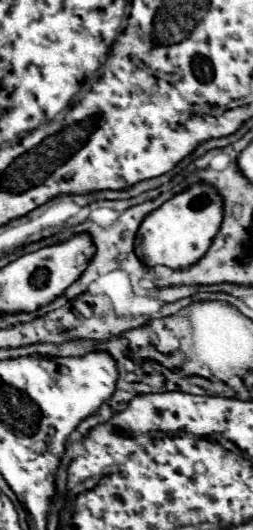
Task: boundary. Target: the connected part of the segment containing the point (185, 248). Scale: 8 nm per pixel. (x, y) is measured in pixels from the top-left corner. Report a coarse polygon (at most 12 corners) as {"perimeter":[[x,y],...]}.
{"perimeter":[[196,182],[152,210],[136,256],[186,268],[224,220],[224,200]]}

